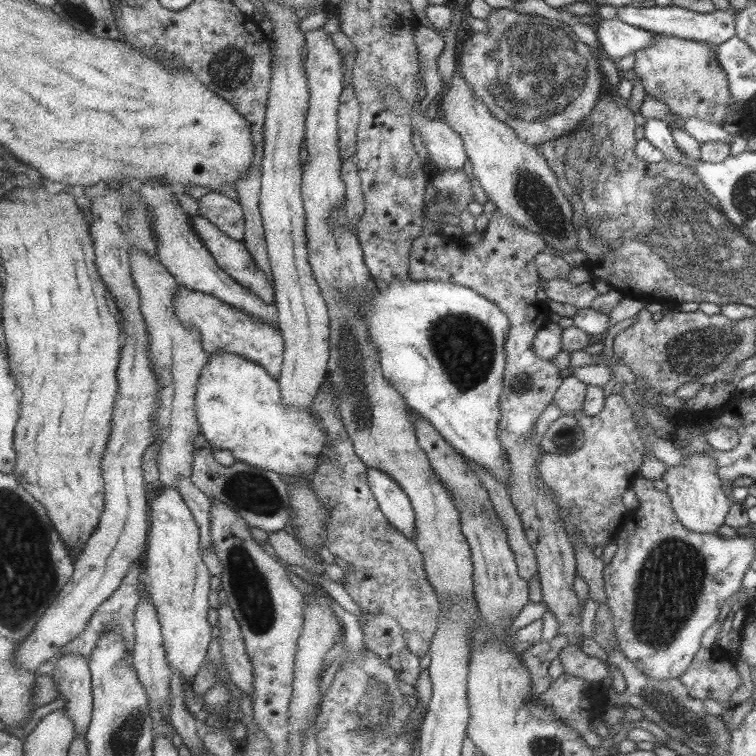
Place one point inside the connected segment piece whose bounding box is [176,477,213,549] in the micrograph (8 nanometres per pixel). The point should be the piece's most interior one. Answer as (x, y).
(199, 504)

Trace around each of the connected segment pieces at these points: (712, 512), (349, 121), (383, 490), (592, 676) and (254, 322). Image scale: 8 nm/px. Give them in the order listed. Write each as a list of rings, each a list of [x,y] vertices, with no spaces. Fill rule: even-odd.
[[[705,452],[691,454],[683,458],[679,465],[666,467],[661,480],[666,484],[665,492],[670,497],[675,516],[678,516],[678,520],[687,529],[691,532],[716,534],[717,528],[724,524],[731,499],[719,481],[717,466],[711,460],[711,456],[707,456]]]
[[[352,84],[343,86],[338,103],[338,149],[340,157],[345,161],[353,157],[353,152],[357,150],[358,118],[361,114],[361,106],[358,104]]]
[[[366,467],[369,487],[377,498],[383,516],[409,540],[414,540],[414,512],[401,487],[375,468]]]
[[[565,646],[558,657],[565,674],[581,678],[587,683],[597,683],[610,677],[606,664],[597,658],[586,656],[579,647]]]
[[[182,286],[174,293],[174,308],[179,321],[186,328],[195,328],[201,334],[202,348],[208,356],[219,351],[242,356],[262,365],[276,381],[278,380],[285,346],[281,332],[273,324],[267,324],[267,320],[259,320],[242,309],[233,308],[206,293],[197,293]]]

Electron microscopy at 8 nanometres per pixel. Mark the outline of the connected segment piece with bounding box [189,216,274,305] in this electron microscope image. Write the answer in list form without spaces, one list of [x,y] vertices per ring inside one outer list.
[[[189,216],[189,218],[191,228],[198,234],[202,243],[211,252],[218,267],[223,269],[223,272],[228,273],[235,282],[242,286],[242,288],[249,289],[250,292],[253,292],[259,299],[265,301],[268,305],[274,304],[273,286],[269,282],[266,274],[255,264],[254,258],[250,255],[245,244],[225,236],[223,232],[219,231],[205,218],[200,216]]]

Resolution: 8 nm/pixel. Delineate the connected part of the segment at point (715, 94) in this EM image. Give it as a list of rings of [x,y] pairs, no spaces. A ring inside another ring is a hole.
[[[655,35],[653,43],[633,52],[633,72],[643,84],[644,94],[663,102],[669,112],[685,120],[699,117],[703,121],[721,125],[729,109],[733,109],[733,96],[726,73],[718,62],[713,47],[699,41],[685,40],[669,35]]]

